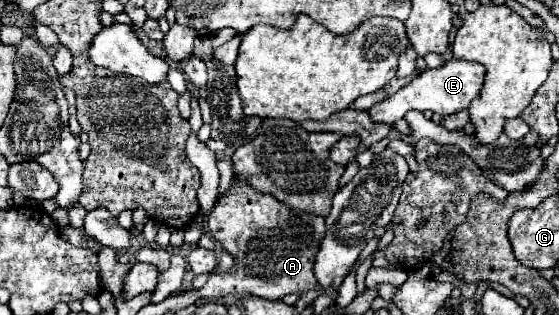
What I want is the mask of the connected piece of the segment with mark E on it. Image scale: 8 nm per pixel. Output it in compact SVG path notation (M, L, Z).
M455 58L455 60L445 62L441 68L425 70L423 74L413 78L407 86L397 90L393 96L375 104L369 110L369 114L371 114L373 122L381 122L381 124L395 124L409 110L419 110L419 112L431 110L431 112L437 112L441 116L449 116L449 114L467 110L471 106L471 102L479 96L483 82L485 82L485 68L481 64Z

